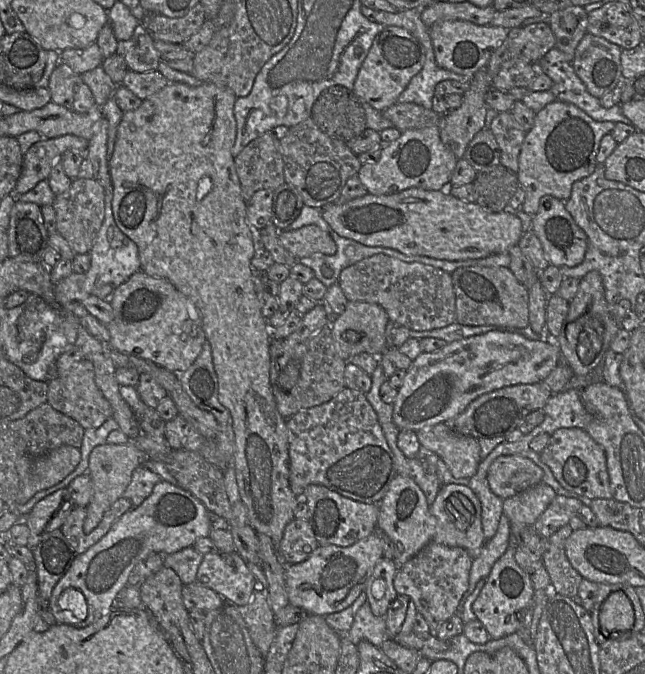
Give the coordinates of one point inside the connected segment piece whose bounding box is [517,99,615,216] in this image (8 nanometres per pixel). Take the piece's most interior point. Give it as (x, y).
(561, 147)

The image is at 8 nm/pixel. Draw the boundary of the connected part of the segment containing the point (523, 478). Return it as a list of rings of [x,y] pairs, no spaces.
[[[519,455],[496,458],[488,468],[491,491],[502,500],[542,482],[543,470],[532,460]]]

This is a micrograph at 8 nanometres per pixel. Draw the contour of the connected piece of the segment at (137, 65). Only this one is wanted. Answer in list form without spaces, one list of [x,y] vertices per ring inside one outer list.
[[[141,24],[131,39],[118,41],[117,53],[124,57],[129,70],[140,73],[157,70],[162,60],[153,38]]]

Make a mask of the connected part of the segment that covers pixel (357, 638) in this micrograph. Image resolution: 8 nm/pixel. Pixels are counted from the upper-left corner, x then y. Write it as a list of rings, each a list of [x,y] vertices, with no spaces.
[[[368,602],[357,611],[351,629],[346,634],[349,640],[357,645],[366,640],[380,648],[387,636],[386,615],[377,617],[371,612]]]

